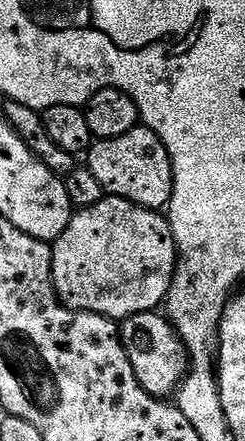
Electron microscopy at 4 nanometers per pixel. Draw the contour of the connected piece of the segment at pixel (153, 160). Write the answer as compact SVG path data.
M139 124L119 138L103 138L93 143L88 169L100 180L103 191L116 198L126 198L145 210L161 211L169 207L174 191L174 169L161 140L144 124Z

